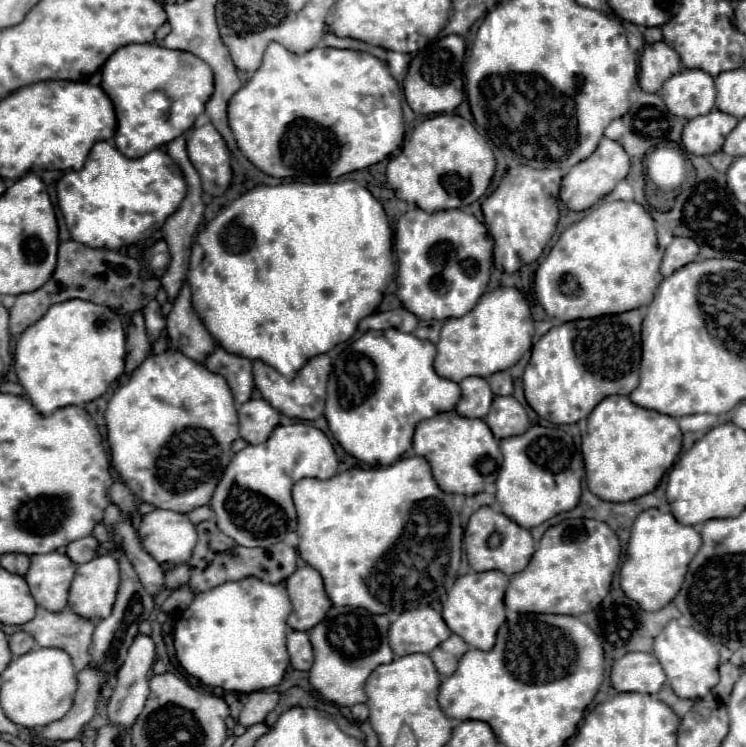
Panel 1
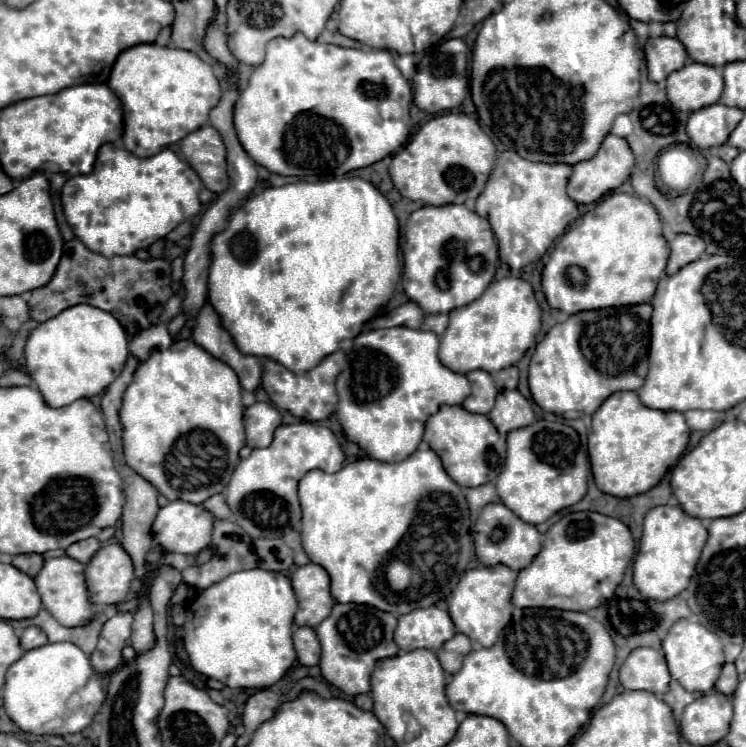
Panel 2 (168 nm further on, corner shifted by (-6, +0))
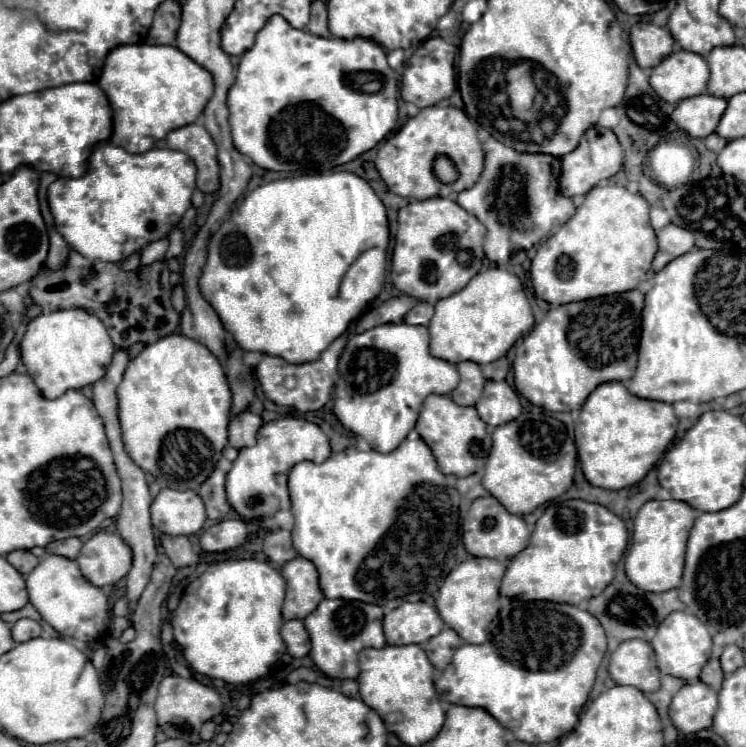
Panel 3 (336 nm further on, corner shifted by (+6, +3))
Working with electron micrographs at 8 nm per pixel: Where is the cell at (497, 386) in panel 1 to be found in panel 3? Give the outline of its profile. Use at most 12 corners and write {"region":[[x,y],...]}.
{"region":[[506,357],[482,367],[486,379],[502,381],[510,367]]}

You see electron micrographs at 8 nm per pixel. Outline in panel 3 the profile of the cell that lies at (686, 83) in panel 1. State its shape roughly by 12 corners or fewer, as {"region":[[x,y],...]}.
{"region":[[680,49],[652,67],[664,101],[704,93],[702,55]]}

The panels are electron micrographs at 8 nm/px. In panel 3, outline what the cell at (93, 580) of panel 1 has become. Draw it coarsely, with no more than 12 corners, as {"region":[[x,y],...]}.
{"region":[[96,531],[76,563],[92,585],[114,585],[132,551],[118,533]]}

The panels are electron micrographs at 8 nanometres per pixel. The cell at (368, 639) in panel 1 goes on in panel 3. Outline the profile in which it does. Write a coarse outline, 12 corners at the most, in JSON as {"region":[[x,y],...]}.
{"region":[[322,599],[304,619],[328,677],[358,677],[384,647],[382,607]]}

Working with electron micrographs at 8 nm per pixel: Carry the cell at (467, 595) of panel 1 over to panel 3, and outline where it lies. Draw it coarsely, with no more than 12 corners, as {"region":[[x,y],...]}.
{"region":[[460,563],[433,595],[444,623],[484,643],[506,565]]}

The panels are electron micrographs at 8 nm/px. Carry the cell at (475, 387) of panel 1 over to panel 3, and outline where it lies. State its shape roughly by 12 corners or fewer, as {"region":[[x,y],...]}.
{"region":[[462,361],[450,393],[458,405],[476,405],[486,379],[480,365]]}

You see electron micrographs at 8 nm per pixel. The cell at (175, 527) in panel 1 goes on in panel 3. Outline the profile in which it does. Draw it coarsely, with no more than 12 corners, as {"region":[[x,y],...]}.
{"region":[[162,489],[150,507],[166,535],[202,529],[206,511],[196,491]]}

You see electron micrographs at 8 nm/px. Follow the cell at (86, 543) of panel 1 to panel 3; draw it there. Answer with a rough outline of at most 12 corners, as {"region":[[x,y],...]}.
{"region":[[78,537],[52,541],[48,553],[76,559],[82,541]]}

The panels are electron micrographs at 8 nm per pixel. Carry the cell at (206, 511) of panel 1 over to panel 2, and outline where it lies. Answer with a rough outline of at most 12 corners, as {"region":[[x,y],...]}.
{"region":[[224,494],[210,496],[202,506],[216,520],[232,516]]}

